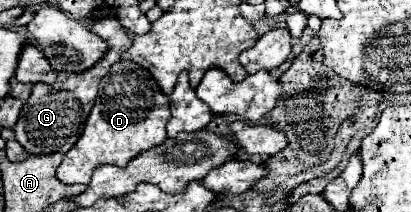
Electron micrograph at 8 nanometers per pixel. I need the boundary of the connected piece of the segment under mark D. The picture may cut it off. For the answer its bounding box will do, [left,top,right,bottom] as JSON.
[56,60,170,184]

